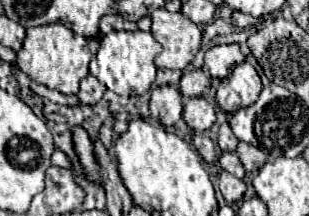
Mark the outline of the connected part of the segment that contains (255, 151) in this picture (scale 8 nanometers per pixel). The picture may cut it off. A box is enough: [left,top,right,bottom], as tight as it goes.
[237,142,267,172]

